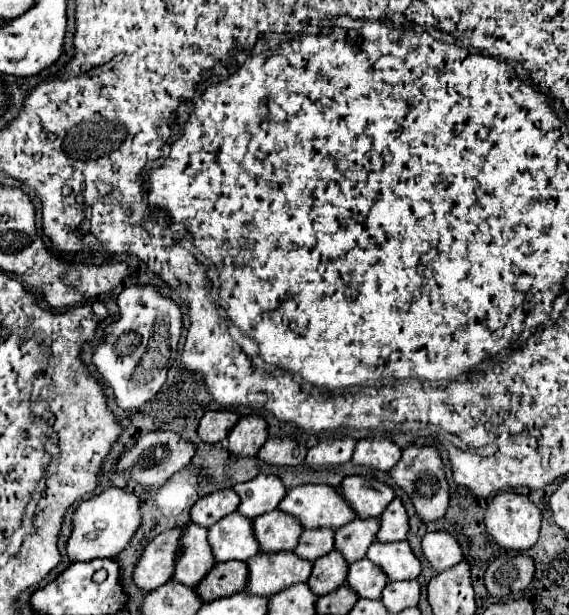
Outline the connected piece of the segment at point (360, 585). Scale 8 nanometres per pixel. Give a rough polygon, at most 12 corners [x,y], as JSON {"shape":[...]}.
{"shape":[[369,559],[349,565],[347,583],[359,597],[381,599],[385,571]]}

